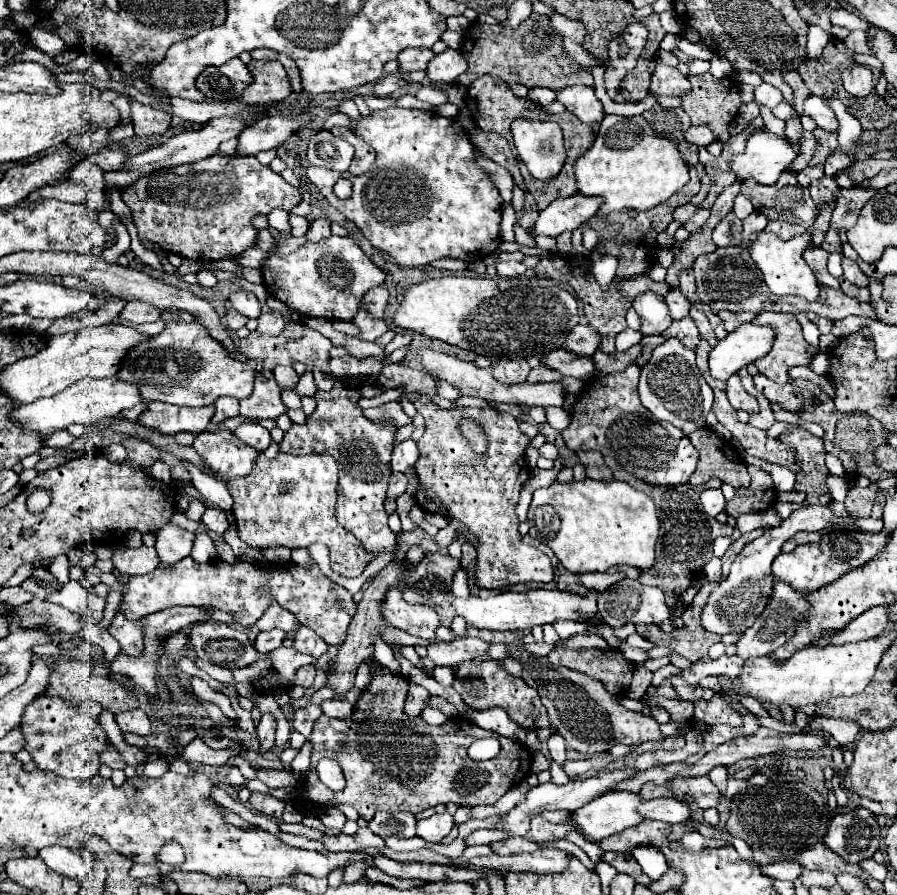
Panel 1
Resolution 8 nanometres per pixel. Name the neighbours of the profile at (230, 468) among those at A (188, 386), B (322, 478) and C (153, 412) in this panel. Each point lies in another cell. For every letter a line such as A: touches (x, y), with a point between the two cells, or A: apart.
A: apart
B: touches (248, 473)
C: touches (202, 431)

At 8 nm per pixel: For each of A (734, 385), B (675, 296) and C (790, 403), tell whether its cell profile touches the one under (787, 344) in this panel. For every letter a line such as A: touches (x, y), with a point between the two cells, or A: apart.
A: apart
B: apart
C: touches (773, 380)

